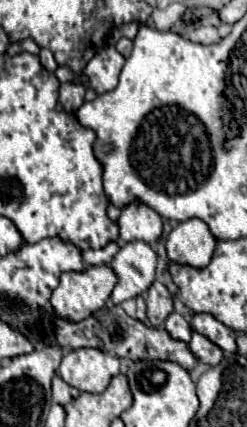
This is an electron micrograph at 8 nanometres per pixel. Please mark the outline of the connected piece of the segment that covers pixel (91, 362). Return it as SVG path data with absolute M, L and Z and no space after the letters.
M74 349L64 355L58 373L80 391L102 393L110 379L120 373L120 361L100 349Z

